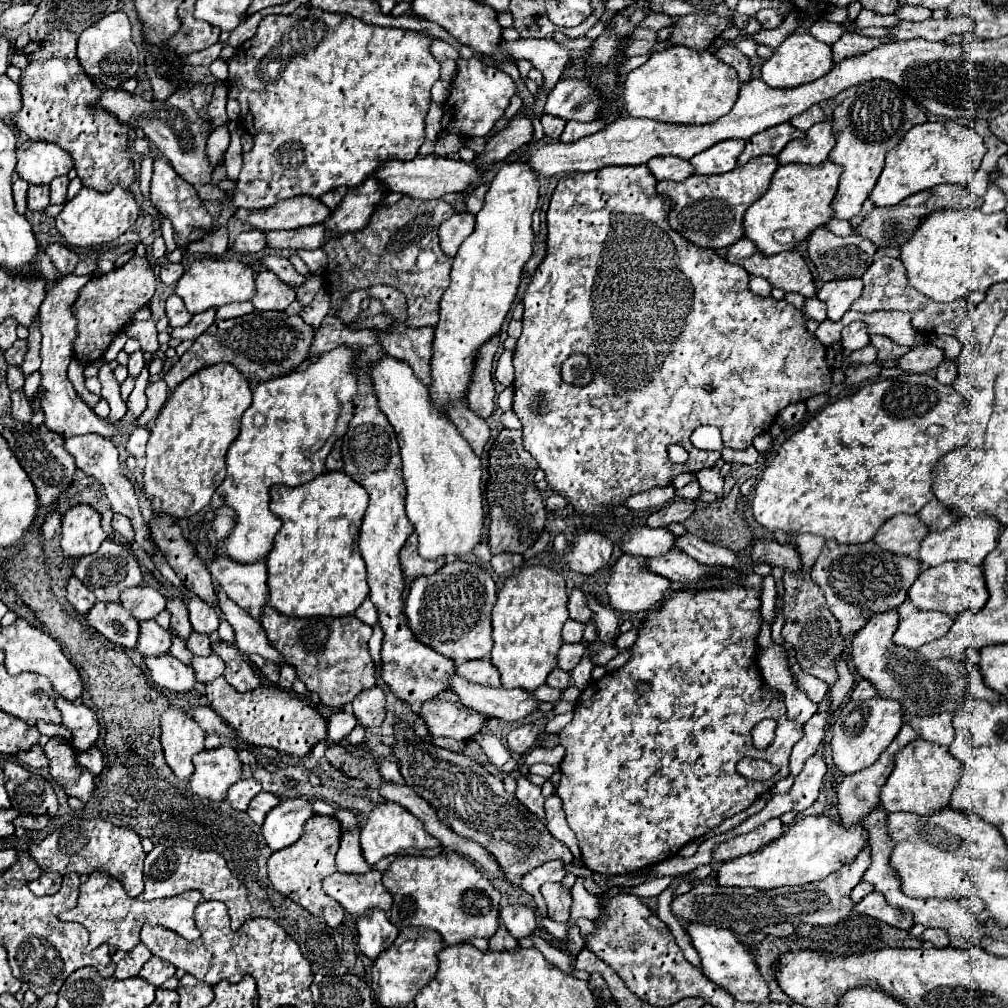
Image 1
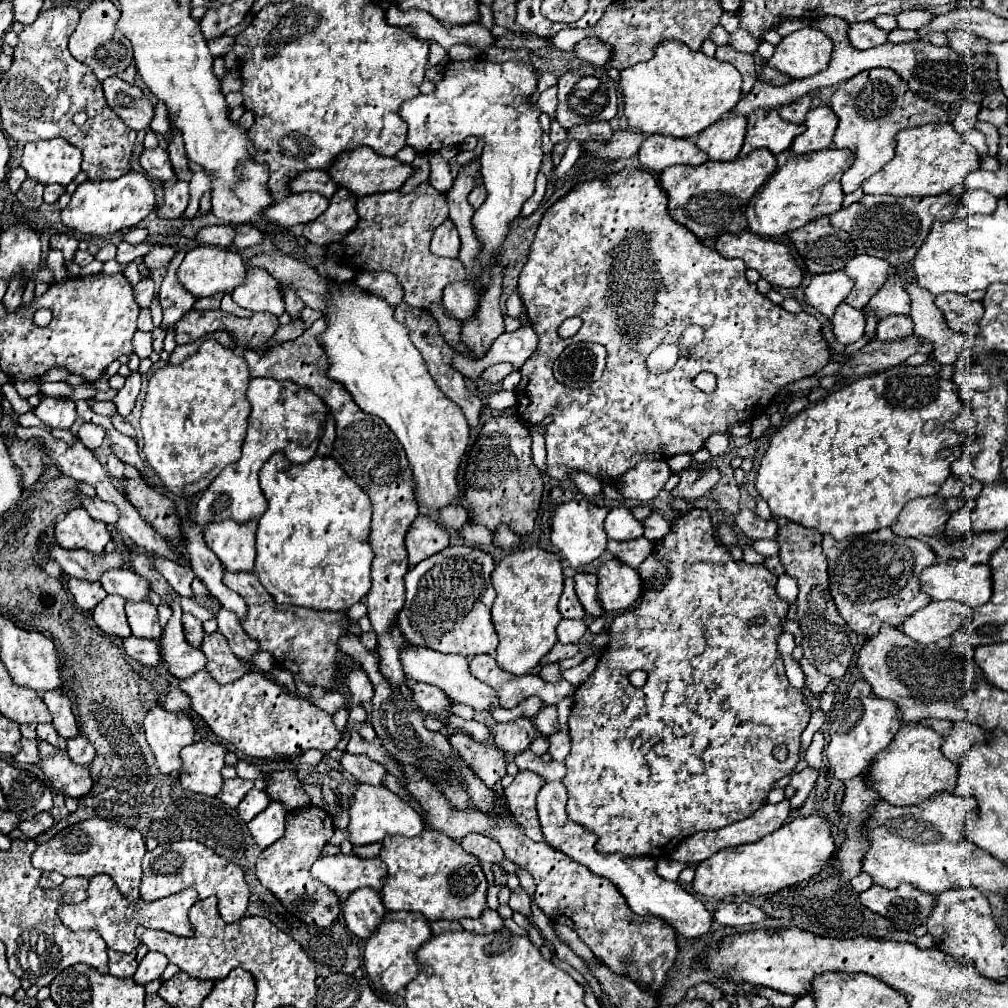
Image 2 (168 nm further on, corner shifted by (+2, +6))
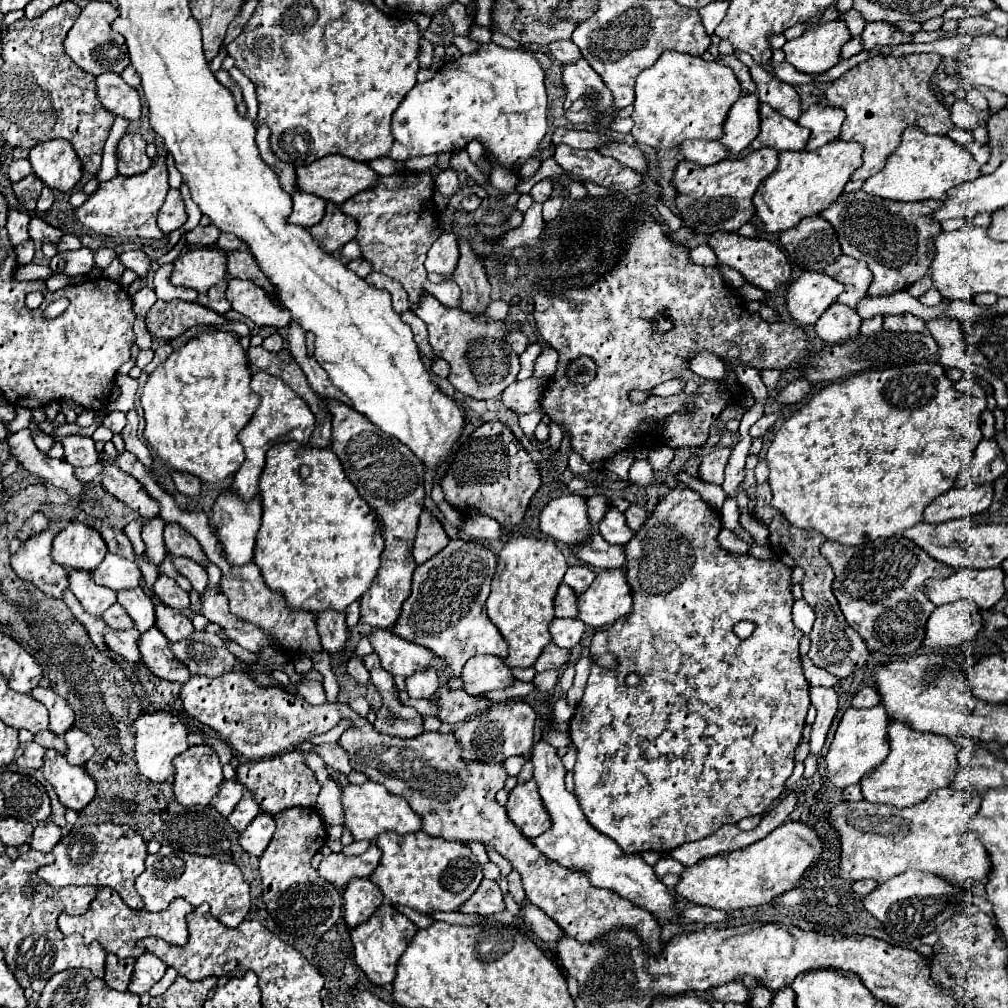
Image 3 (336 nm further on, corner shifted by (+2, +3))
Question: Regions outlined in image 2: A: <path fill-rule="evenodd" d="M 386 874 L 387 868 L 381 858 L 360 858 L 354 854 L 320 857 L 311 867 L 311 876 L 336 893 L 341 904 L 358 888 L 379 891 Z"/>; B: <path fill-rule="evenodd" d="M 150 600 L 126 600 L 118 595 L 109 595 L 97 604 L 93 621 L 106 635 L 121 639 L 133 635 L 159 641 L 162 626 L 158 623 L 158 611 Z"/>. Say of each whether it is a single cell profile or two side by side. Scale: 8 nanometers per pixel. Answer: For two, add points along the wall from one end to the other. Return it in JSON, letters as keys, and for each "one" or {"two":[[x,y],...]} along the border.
{"A":"one","B":{"two":[[127,601],[124,604],[124,610],[128,627],[132,634]]}}

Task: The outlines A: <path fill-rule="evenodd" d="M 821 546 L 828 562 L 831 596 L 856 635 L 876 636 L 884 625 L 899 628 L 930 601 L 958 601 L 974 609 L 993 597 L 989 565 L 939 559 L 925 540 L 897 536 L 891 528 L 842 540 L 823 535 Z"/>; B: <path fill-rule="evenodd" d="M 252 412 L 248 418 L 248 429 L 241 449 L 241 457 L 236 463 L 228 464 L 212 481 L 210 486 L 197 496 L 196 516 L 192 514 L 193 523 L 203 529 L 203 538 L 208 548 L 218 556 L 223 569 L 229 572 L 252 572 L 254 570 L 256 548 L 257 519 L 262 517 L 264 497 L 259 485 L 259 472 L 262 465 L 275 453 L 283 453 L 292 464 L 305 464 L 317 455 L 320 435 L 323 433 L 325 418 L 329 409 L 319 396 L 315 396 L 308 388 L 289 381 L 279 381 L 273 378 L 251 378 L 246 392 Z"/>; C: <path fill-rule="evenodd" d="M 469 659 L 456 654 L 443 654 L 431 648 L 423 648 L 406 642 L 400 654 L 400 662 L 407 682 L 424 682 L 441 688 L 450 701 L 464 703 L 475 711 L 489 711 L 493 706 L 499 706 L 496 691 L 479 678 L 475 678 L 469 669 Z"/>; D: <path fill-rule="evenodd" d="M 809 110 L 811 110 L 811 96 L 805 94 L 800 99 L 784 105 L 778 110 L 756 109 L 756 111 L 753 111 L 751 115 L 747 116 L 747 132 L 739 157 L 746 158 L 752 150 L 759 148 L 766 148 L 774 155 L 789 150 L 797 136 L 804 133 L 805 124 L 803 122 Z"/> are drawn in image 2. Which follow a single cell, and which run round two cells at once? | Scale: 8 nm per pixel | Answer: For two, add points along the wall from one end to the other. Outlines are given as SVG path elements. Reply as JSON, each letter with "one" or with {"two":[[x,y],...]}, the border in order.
{"A":{"two":[[938,558],[935,563],[929,565],[919,575],[919,586],[931,600]]},"B":{"two":[[256,519],[243,522],[230,518],[210,520],[204,528]]},"C":"one","D":{"two":[[777,110],[784,119],[802,124]]}}

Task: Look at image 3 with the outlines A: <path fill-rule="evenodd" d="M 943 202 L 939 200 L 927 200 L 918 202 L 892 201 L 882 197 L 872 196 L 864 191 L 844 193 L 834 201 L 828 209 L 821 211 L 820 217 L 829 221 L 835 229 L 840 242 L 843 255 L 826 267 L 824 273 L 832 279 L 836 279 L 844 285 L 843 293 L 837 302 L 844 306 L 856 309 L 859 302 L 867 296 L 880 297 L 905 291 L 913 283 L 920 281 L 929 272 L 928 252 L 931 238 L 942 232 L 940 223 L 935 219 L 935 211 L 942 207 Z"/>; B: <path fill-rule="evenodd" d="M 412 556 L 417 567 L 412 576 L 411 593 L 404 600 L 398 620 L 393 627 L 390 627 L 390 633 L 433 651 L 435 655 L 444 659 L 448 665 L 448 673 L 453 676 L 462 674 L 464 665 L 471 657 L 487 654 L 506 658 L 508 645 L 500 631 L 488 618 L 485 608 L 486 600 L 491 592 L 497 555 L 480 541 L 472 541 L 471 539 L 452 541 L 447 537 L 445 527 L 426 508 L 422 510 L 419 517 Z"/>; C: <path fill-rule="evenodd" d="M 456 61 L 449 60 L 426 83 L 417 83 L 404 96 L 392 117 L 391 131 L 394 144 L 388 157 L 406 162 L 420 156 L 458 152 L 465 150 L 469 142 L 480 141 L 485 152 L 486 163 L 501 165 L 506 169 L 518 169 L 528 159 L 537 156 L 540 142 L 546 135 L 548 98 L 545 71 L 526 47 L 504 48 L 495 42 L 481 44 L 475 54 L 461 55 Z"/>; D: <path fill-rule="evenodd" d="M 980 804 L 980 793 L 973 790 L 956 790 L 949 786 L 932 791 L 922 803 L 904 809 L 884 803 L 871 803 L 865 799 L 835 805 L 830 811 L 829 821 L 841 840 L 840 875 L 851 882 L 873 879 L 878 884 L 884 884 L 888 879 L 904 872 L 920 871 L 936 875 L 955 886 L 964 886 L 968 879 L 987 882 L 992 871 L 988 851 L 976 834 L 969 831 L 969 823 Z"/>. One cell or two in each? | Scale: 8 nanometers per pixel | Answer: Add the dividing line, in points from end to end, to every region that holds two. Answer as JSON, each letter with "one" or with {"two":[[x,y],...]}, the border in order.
{"A":{"two":[[843,254],[862,261],[871,272],[872,280],[868,285],[867,295]]},"B":{"two":[[451,540],[425,562],[417,565]]},"C":"one","D":"one"}

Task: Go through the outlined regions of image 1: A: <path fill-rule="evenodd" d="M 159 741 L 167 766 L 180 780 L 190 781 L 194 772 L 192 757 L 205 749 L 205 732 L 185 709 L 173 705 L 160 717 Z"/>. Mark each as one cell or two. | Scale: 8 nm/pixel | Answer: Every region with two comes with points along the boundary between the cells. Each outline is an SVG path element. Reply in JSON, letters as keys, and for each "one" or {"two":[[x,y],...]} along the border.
{"A":"one"}

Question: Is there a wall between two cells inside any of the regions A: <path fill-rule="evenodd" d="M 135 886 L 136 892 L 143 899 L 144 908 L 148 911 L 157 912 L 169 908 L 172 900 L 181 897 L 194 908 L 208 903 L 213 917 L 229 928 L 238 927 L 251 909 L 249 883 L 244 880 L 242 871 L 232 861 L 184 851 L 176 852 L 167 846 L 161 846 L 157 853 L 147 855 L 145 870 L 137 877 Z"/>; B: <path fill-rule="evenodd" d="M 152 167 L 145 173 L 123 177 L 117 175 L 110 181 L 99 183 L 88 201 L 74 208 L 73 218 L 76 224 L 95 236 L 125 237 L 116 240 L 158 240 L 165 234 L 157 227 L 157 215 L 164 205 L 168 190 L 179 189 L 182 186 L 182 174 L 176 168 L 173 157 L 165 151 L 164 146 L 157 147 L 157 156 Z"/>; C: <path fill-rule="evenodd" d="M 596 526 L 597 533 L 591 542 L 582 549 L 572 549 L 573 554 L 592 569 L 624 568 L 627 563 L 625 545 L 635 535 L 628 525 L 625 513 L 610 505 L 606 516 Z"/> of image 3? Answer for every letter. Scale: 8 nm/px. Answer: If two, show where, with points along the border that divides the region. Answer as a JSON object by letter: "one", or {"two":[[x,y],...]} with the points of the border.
{"A":"one","B":{"two":[[167,153],[164,162],[166,165],[167,183],[171,188]]},"C":{"two":[[598,531],[608,542],[624,546]]}}

